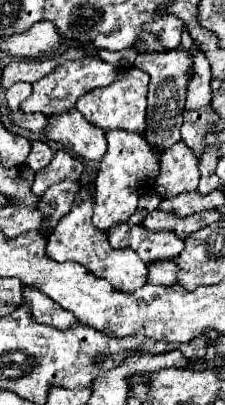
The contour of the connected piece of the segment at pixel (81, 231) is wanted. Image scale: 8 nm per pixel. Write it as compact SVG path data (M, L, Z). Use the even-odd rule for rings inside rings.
M81 188L79 196L75 200L75 206L67 214L67 218L61 218L55 232L47 238L47 256L55 262L77 262L83 264L91 274L105 278L111 282L113 290L133 294L137 288L147 284L147 266L145 262L135 256L131 248L125 250L115 250L107 242L107 234L97 230L91 224L91 214L93 214L93 196L89 188Z

